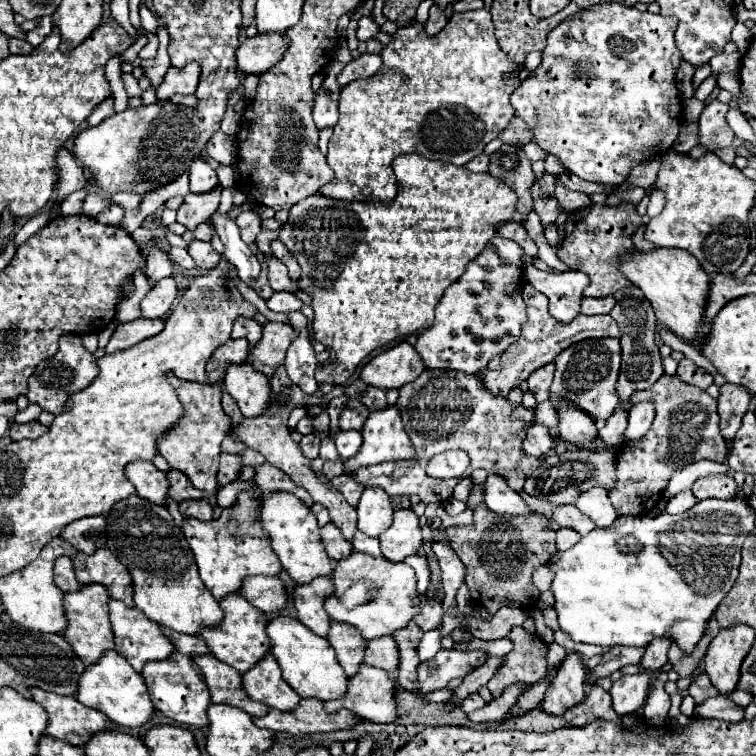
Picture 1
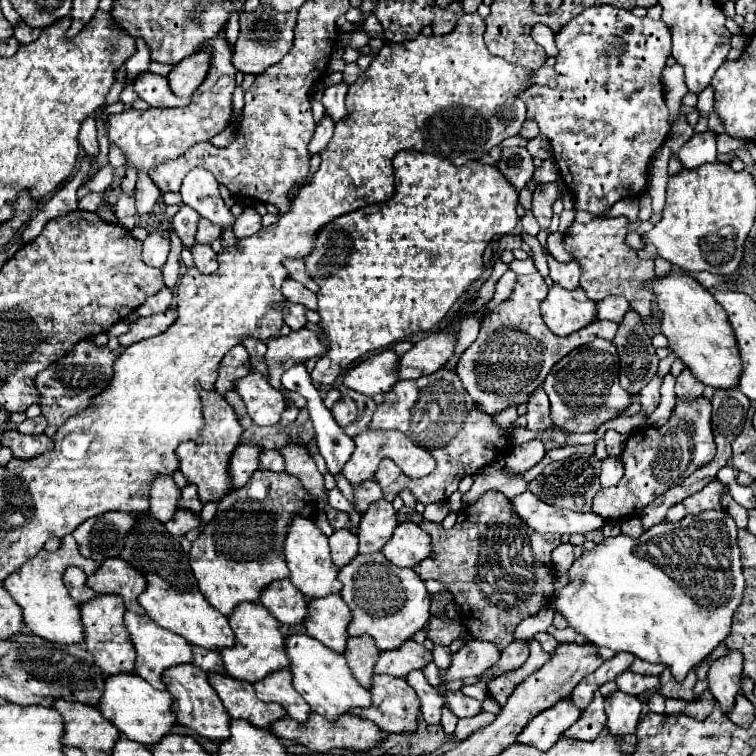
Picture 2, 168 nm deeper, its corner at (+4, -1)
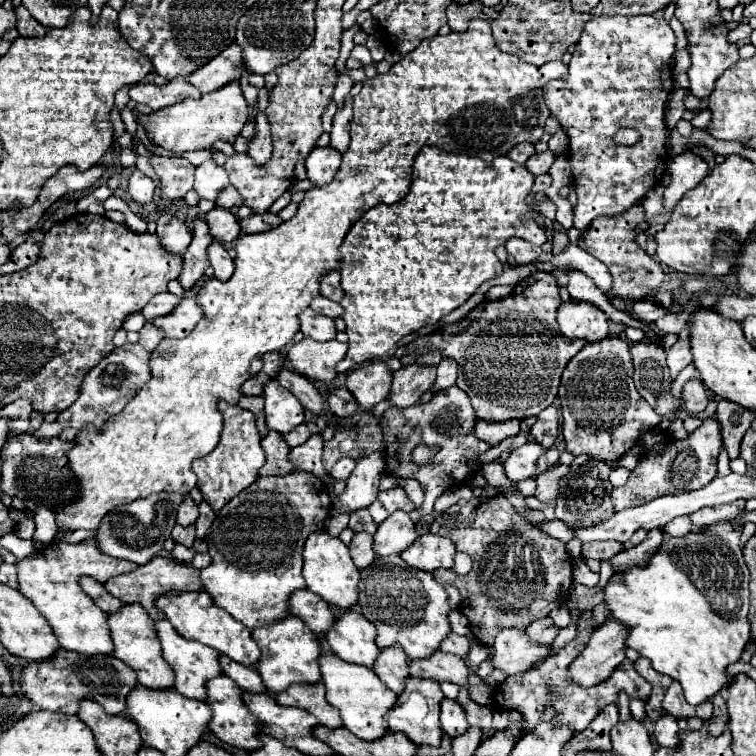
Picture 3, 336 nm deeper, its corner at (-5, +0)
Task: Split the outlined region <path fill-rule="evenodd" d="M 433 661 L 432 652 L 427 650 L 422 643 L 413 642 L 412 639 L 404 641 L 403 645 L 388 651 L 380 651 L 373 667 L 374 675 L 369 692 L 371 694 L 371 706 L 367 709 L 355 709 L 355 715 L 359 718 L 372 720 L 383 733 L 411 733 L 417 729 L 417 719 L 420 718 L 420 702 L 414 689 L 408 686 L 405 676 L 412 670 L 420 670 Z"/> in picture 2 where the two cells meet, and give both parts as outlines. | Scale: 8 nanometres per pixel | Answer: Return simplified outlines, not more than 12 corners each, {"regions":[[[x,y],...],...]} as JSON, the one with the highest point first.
{"regions":[[[412,639],[380,651],[375,674],[405,678],[433,661],[432,652]],[[374,674],[371,706],[355,715],[383,733],[417,729],[420,702],[405,678]]]}

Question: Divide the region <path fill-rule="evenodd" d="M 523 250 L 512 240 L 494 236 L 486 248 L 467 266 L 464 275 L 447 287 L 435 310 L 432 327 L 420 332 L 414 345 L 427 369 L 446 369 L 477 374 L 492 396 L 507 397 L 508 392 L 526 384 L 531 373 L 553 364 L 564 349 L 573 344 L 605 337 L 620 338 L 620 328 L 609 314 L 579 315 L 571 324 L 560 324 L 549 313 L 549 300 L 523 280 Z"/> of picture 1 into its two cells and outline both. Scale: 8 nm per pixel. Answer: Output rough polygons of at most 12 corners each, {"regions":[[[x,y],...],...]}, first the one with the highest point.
{"regions":[[[494,236],[414,345],[477,374],[527,320],[520,245]],[[526,283],[517,341],[477,373],[492,396],[526,384],[573,344],[621,337],[609,314],[563,325]]]}

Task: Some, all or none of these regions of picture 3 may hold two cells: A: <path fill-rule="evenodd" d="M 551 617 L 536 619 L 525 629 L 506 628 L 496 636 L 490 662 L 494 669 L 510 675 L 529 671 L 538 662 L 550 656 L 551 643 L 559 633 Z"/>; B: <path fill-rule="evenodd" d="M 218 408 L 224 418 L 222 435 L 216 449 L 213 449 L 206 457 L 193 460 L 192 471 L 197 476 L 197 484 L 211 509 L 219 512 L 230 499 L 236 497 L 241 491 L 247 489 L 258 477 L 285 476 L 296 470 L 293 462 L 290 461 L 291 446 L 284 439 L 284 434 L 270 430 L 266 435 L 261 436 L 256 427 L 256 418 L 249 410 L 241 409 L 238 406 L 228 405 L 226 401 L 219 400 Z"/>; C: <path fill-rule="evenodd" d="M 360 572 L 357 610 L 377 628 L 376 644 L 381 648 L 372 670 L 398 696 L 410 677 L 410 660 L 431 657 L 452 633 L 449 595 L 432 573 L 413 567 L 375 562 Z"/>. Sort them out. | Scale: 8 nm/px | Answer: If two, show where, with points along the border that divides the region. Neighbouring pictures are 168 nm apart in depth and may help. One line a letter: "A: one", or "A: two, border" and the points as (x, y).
A: two, border (525, 630), (534, 640), (550, 644)
B: two, border (262, 436), (260, 444), (265, 460), (258, 469), (260, 475)
C: two, border (381, 650), (397, 643), (410, 659)

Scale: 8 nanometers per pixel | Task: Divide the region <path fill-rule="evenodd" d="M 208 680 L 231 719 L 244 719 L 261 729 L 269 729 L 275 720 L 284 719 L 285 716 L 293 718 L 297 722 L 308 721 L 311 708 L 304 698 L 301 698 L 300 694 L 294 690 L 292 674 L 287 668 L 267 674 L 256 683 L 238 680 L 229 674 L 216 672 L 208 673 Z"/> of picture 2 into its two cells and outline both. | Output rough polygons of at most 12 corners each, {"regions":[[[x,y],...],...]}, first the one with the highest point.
{"regions":[[[284,668],[253,683],[261,702],[280,704],[286,715],[307,722],[311,708]],[[216,672],[208,680],[231,719],[269,729],[287,716],[253,683]]]}

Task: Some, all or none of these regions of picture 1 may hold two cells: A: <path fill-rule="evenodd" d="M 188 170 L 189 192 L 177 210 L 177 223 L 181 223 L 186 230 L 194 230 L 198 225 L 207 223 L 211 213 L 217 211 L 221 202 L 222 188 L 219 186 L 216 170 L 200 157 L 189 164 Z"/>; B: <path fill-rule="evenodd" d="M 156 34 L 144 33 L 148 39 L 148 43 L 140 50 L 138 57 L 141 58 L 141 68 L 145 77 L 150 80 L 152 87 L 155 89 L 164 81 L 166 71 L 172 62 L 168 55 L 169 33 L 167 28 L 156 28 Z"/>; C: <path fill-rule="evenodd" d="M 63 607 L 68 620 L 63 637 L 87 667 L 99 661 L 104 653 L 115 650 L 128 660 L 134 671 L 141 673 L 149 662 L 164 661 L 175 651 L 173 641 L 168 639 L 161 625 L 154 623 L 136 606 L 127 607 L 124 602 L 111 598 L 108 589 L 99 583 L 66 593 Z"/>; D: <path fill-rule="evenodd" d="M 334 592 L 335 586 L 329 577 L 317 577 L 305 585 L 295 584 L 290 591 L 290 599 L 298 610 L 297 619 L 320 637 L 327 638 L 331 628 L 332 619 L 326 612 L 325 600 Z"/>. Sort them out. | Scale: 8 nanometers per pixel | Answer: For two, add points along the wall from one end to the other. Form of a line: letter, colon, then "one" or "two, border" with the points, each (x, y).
A: two, border (219, 186), (204, 193), (189, 192)
B: two, border (157, 35), (158, 45), (154, 57), (143, 60)
C: two, border (111, 598), (108, 602), (108, 618), (112, 627), (115, 649)
D: one

